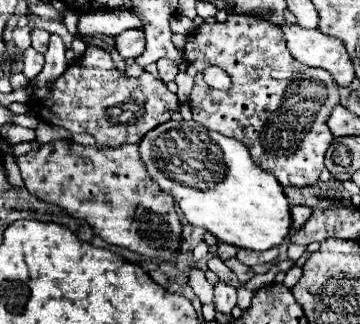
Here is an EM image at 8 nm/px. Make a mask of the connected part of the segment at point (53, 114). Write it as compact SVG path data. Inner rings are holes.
M88 43L84 55L80 59L72 61L68 65L68 69L64 71L64 75L60 75L60 79L52 85L54 87L52 89L54 97L48 99L48 103L32 103L32 105L34 105L34 111L38 113L38 117L42 117L46 123L60 125L60 127L68 129L70 133L90 133L96 139L96 143L102 145L102 147L120 147L124 143L138 143L152 127L170 121L172 113L178 111L180 101L188 103L188 97L190 97L190 91L192 91L192 77L188 77L184 73L184 63L180 63L180 75L174 81L178 83L178 91L176 91L178 97L172 91L168 91L164 81L156 79L148 71L144 71L136 79L134 77L126 77L124 73L120 73L114 67L114 61L112 61L108 51Z

